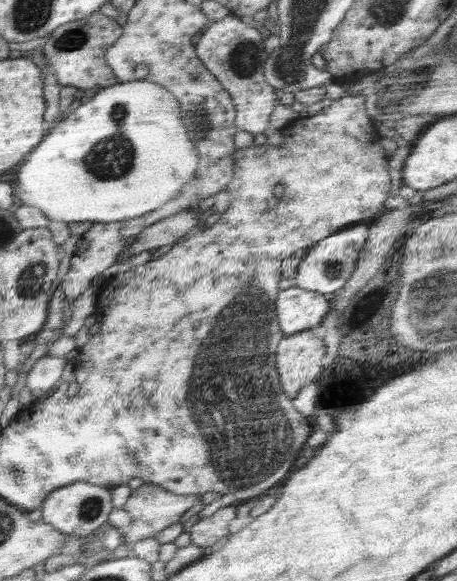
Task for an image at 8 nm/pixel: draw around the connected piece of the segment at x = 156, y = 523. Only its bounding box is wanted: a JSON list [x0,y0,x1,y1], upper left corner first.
[123,484,202,544]

